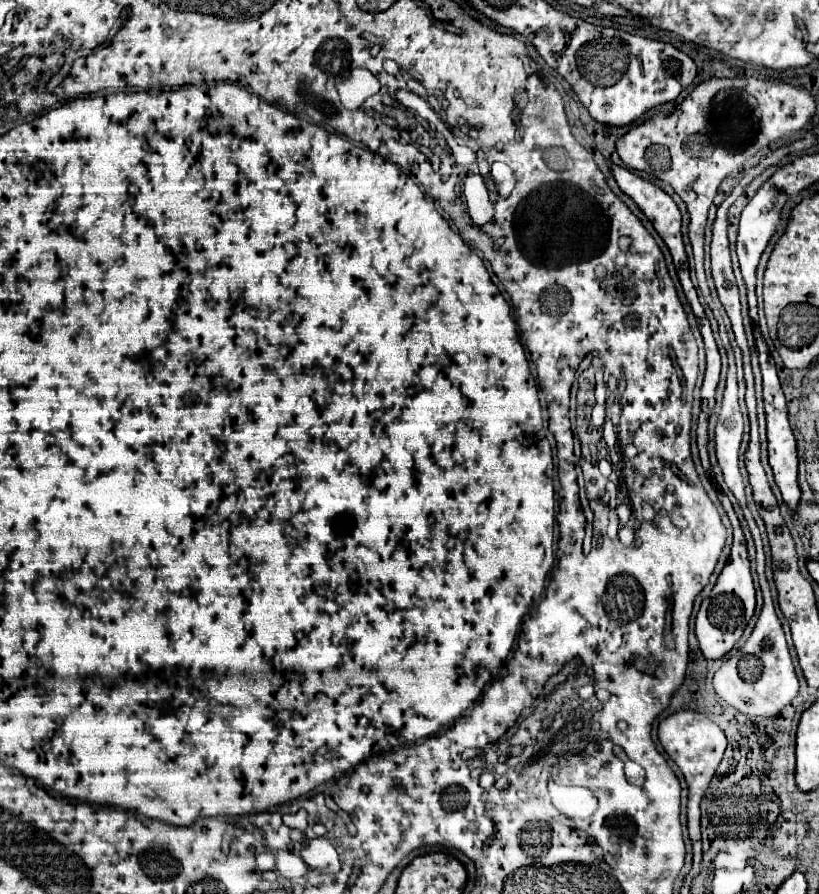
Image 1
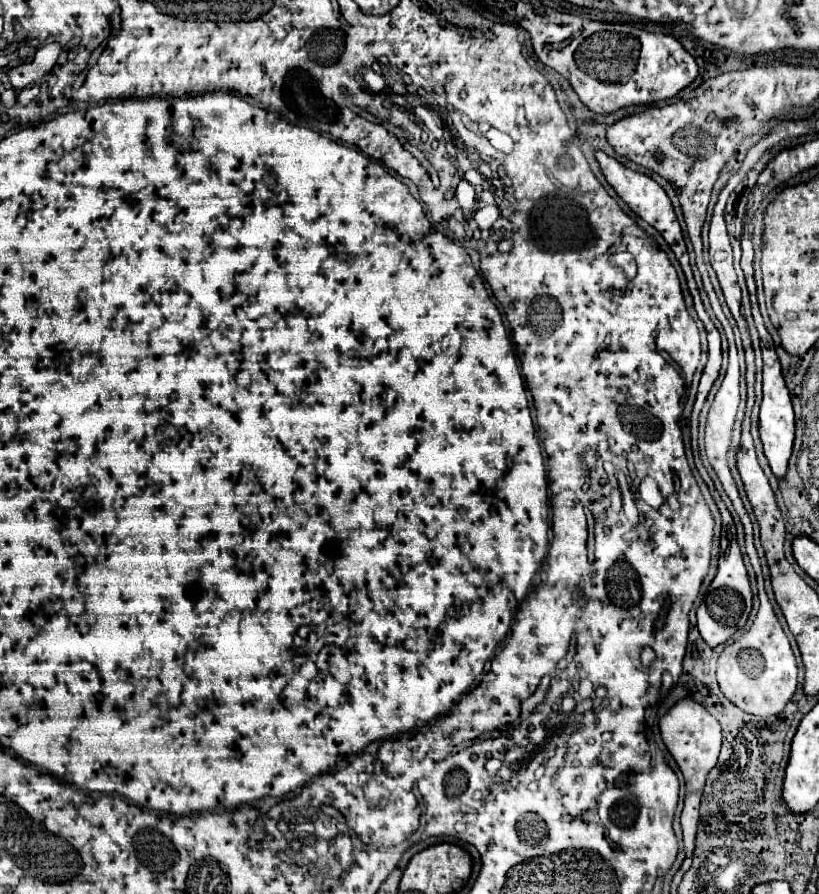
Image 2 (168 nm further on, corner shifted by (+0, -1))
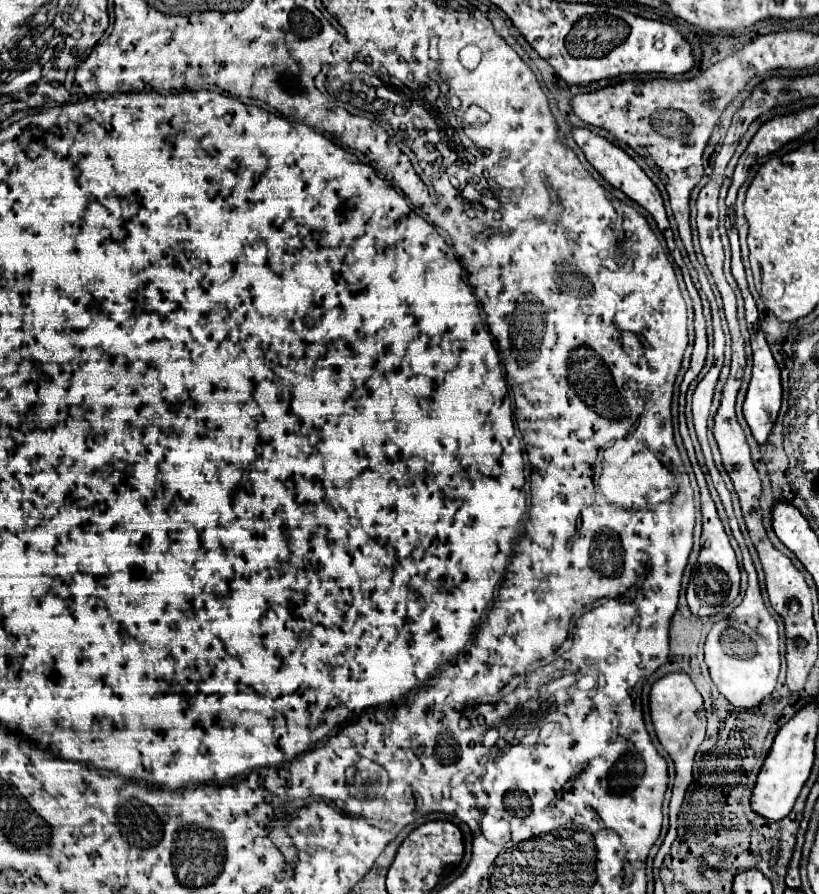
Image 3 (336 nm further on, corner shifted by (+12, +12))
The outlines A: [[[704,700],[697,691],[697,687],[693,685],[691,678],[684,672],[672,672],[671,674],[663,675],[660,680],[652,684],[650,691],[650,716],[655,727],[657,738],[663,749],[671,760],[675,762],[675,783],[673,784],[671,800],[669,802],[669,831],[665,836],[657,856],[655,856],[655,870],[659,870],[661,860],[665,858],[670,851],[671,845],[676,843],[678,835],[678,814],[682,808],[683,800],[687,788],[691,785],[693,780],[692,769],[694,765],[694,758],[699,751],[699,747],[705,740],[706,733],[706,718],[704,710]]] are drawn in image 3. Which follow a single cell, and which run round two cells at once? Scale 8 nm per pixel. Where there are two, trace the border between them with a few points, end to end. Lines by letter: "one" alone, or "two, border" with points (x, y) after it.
A: one

